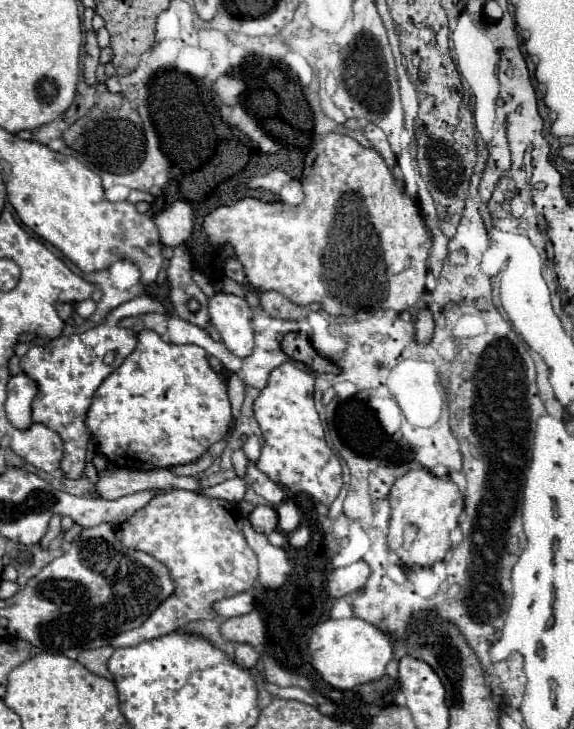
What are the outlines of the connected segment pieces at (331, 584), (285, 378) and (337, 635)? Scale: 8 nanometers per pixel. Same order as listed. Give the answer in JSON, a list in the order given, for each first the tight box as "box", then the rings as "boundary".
[{"box":[327,560,371,598],"boundary":[[[363,560],[351,564],[351,566],[345,566],[345,568],[335,568],[327,578],[329,594],[333,598],[341,598],[343,594],[355,592],[365,586],[369,574],[371,574],[371,568]]]},{"box":[253,362,343,506],"boundary":[[[285,362],[269,374],[267,386],[253,404],[255,420],[265,440],[257,468],[291,494],[307,494],[317,504],[331,506],[343,486],[341,462],[327,446],[325,430],[315,410],[313,390],[315,376],[297,368],[293,362]]]},{"box":[309,616,393,690],"boundary":[[[355,616],[343,620],[329,618],[323,624],[315,626],[309,640],[309,650],[313,666],[317,668],[321,678],[339,690],[351,690],[357,684],[383,678],[385,666],[393,660],[393,644],[389,636],[375,624]]]}]

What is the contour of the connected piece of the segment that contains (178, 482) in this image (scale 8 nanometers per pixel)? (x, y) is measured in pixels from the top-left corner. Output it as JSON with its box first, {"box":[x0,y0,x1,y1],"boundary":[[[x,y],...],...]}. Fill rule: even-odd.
{"box":[87,330,231,500],"boundary":[[[153,330],[139,332],[137,348],[125,358],[125,362],[109,374],[93,396],[93,406],[87,412],[87,426],[93,438],[99,442],[99,450],[117,466],[113,472],[99,472],[97,494],[107,500],[117,500],[145,490],[171,490],[183,488],[201,494],[197,478],[175,476],[169,468],[175,464],[187,464],[197,460],[211,444],[227,436],[231,420],[231,404],[227,398],[227,384],[213,372],[203,348],[185,344],[167,344]]]}

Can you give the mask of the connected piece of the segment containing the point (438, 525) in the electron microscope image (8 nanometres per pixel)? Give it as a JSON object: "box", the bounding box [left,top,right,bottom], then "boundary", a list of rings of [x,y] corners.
{"box":[387,468,463,566],"boundary":[[[415,468],[395,480],[389,502],[391,522],[387,542],[389,548],[399,556],[401,564],[427,566],[443,560],[447,550],[451,548],[449,534],[457,526],[457,518],[463,510],[459,486],[449,476],[435,476],[427,468]]]}

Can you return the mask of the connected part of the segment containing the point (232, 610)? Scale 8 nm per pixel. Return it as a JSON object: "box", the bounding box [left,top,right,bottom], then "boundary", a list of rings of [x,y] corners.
{"box":[213,592,253,616],"boundary":[[[243,592],[231,598],[223,598],[219,602],[213,604],[213,610],[221,616],[241,616],[253,610],[253,594],[251,592]]]}

